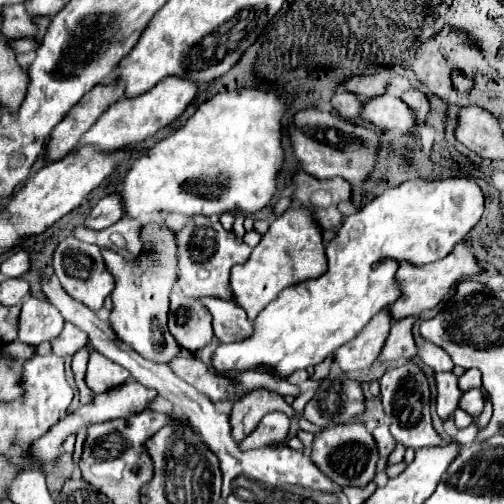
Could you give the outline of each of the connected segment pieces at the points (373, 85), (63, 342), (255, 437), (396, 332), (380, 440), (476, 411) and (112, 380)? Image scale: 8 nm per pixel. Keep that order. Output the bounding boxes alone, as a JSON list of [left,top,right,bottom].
[[344,69,392,99],[58,323,86,357],[240,411,290,451],[378,317,416,361],[372,425,396,471],[460,389,484,419],[86,351,130,395]]

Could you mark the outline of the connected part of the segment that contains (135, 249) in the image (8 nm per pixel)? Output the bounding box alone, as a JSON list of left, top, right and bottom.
[74,217,154,261]

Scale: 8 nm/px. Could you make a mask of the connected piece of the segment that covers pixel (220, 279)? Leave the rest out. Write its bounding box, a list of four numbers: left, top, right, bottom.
[174,221,252,299]

